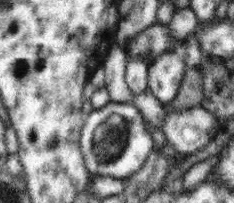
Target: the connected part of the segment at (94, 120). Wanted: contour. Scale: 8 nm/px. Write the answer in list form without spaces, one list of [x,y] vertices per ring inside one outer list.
[[[111,101],[102,109],[86,115],[79,143],[86,167],[92,175],[125,179],[142,169],[148,156],[157,149],[145,122],[139,109],[130,102]]]

